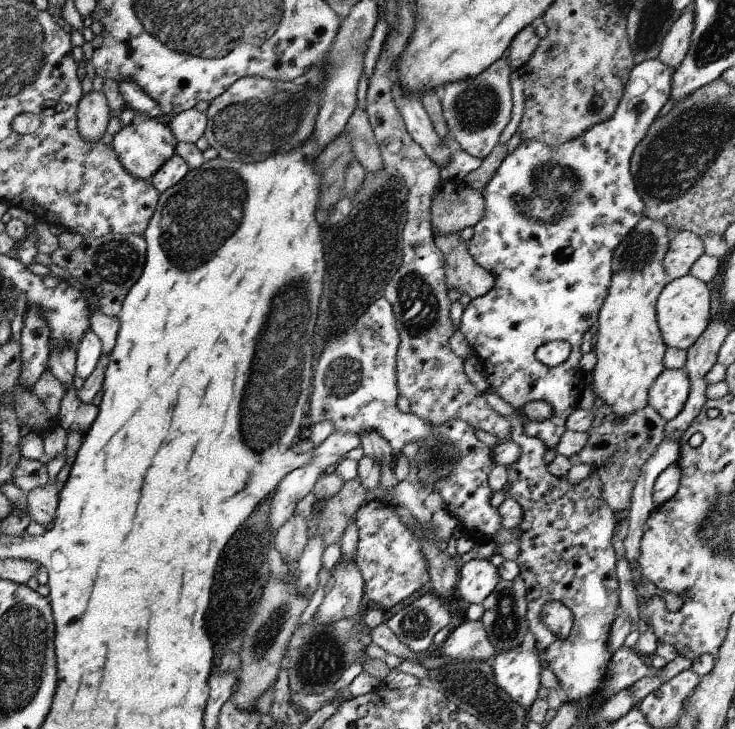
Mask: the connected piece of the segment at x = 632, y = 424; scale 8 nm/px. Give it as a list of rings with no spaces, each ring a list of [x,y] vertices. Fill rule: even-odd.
[[[652,406],[631,413],[624,419],[616,419],[613,412],[597,428],[588,430],[588,443],[582,451],[570,458],[573,465],[592,465],[603,485],[603,500],[613,512],[626,511],[631,506],[636,480],[644,464],[658,451],[663,442],[667,421]]]

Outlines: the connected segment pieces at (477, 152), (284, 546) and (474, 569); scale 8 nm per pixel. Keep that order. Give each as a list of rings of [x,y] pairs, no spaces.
[[[503,56],[478,76],[448,82],[439,89],[441,108],[452,142],[480,160],[484,160],[499,144],[503,130],[511,121],[513,97],[509,76],[512,72],[508,58]]]
[[[294,512],[280,528],[275,536],[275,548],[286,562],[300,560],[306,547],[308,537],[308,520]]]
[[[470,560],[459,570],[456,597],[472,604],[483,604],[502,579],[500,568],[490,560]]]

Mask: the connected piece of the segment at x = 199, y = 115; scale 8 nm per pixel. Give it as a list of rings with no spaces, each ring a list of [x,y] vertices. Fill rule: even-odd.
[[[192,108],[174,115],[169,126],[177,141],[195,144],[204,137],[208,122],[205,112]]]

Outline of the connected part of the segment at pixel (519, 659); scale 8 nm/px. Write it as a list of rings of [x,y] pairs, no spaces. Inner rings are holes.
[[[531,635],[518,648],[497,653],[492,662],[497,686],[515,704],[526,710],[538,699],[541,671],[544,666]]]

